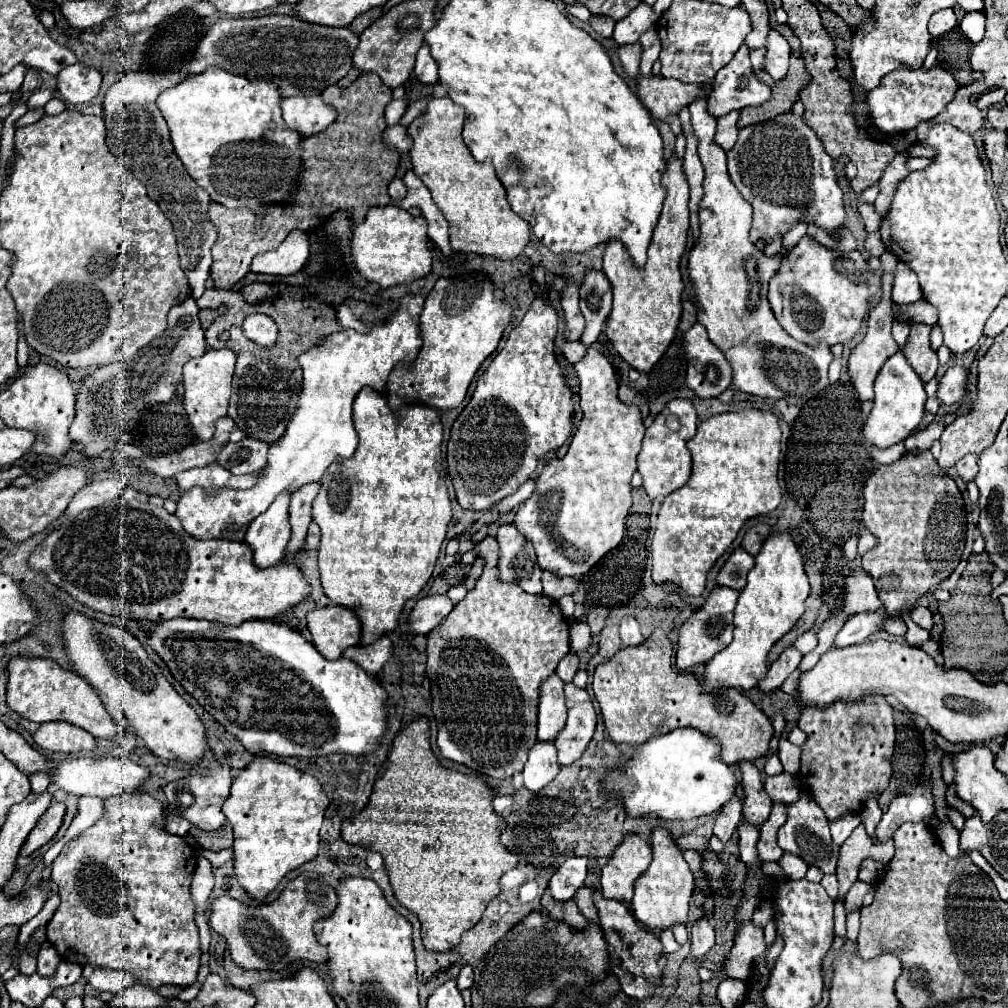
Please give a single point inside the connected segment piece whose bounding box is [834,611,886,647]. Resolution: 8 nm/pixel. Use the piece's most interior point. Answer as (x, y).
(856, 630)

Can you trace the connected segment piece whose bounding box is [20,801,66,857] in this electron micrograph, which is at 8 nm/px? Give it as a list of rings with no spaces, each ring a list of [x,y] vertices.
[[[52,801],[50,807],[46,809],[46,813],[40,817],[38,825],[32,829],[32,833],[28,835],[26,843],[20,847],[20,855],[28,857],[30,853],[34,853],[36,849],[40,849],[42,845],[46,845],[54,833],[58,831],[62,819],[64,819],[64,813],[66,813],[66,807],[64,803],[58,803],[58,801]]]

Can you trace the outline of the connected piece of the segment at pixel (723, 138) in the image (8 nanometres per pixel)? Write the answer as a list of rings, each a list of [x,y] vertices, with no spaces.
[[[738,111],[728,113],[726,117],[718,119],[718,133],[716,133],[716,141],[718,145],[722,145],[724,151],[730,151],[734,147],[734,143],[738,141]]]

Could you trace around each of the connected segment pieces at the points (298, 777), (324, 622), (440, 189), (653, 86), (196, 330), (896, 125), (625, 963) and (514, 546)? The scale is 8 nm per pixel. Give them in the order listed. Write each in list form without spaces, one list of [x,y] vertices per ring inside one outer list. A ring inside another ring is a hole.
[[[256,757],[238,773],[222,813],[234,829],[234,873],[252,897],[268,895],[288,871],[318,855],[326,807],[328,797],[318,779],[286,763]]]
[[[330,605],[308,613],[308,631],[312,633],[314,647],[330,661],[342,657],[346,647],[358,645],[362,637],[362,625],[356,613],[348,607]]]
[[[428,97],[426,111],[408,127],[408,135],[412,139],[410,159],[414,173],[426,183],[434,203],[448,219],[450,245],[454,251],[514,259],[528,245],[530,227],[512,211],[506,191],[492,165],[474,161],[472,153],[462,141],[462,125],[462,107],[454,105],[448,97]]]
[[[638,77],[638,97],[658,119],[666,119],[668,113],[678,113],[690,101],[700,95],[700,83],[682,83],[678,79],[664,77]]]
[[[190,297],[170,309],[166,331],[152,339],[150,345],[142,347],[128,361],[92,369],[82,379],[76,393],[76,417],[70,427],[70,439],[90,459],[104,457],[114,449],[114,445],[134,445],[136,427],[142,415],[154,405],[170,403],[172,399],[176,399],[176,389],[182,383],[182,365],[194,357],[200,357],[204,353],[204,347],[206,343],[198,321],[198,307]],[[124,423],[130,429],[126,435],[122,431],[114,431],[114,427],[120,427]],[[106,441],[110,441],[110,449],[106,449]]]
[[[900,65],[898,69],[884,75],[880,85],[868,93],[866,103],[870,109],[870,121],[884,135],[910,131],[914,129],[914,125],[918,125],[918,121],[928,121],[936,117],[952,101],[956,91],[958,91],[956,79],[940,65],[934,65],[930,69],[924,67],[914,69],[908,65]]]
[[[592,889],[592,895],[594,895],[594,905],[598,909],[600,927],[608,941],[610,969],[620,979],[622,991],[634,999],[650,997],[654,993],[654,989],[662,983],[662,969],[666,963],[666,957],[662,955],[660,939],[654,933],[636,925],[632,913],[624,907],[622,901],[606,899],[598,889]]]
[[[502,525],[498,529],[498,577],[502,583],[516,583],[526,593],[542,593],[542,569],[536,563],[536,553],[530,541],[526,541],[514,525]]]

